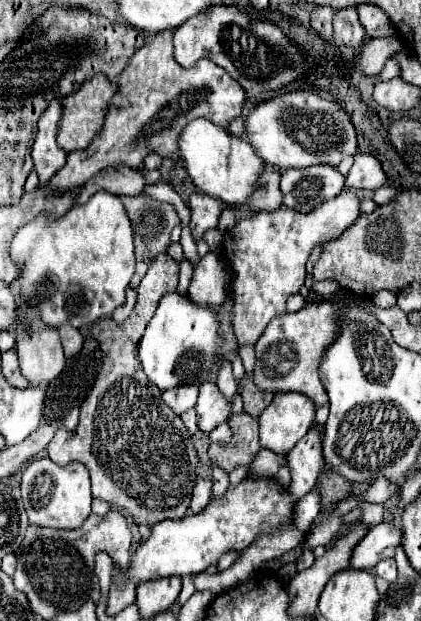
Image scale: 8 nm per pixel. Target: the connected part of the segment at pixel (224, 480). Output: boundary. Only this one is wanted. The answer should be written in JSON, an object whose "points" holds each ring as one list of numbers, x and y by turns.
{"points":[[213,467,213,495,215,495,215,497,221,497,227,487,229,487,229,477,227,477,227,473,223,473,221,469]]}

